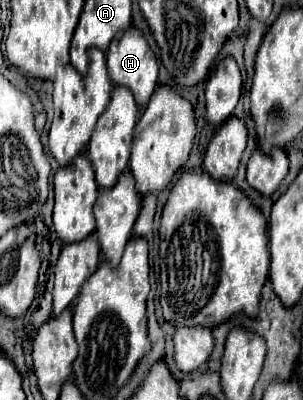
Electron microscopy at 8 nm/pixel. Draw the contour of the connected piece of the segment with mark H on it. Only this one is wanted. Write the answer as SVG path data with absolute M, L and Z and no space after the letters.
M131 24L131 28L127 28L127 32L123 32L123 36L119 36L119 40L115 40L115 44L111 44L111 48L107 50L107 70L109 70L109 76L113 80L113 84L121 84L121 86L127 86L137 104L139 106L145 106L151 98L151 94L155 92L157 88L157 74L159 74L159 64L157 64L157 58L153 54L153 50L149 48L143 32L139 28L135 28Z

